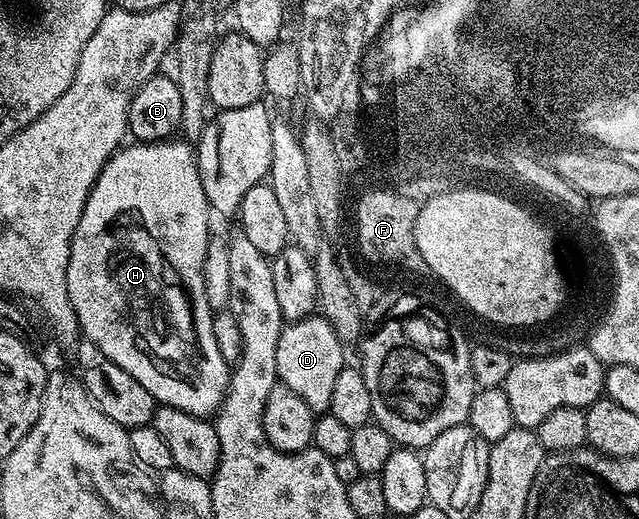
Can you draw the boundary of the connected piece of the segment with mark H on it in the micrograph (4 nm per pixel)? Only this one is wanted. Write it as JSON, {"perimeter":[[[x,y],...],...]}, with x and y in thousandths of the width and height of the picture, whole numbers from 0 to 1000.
{"perimeter":[[[269,266],[247,274],[205,274],[188,283],[186,291],[169,308],[167,318],[155,329],[149,356],[136,378],[127,420],[121,428],[121,443],[111,461],[108,489],[108,520],[105,522],[105,572],[124,615],[124,638],[138,647],[155,669],[155,686],[171,692],[189,713],[208,721],[233,759],[250,778],[277,790],[290,790],[304,802],[335,803],[349,780],[355,757],[358,705],[352,690],[346,690],[346,674],[340,674],[340,651],[333,651],[333,590],[322,578],[322,536],[318,509],[324,501],[322,478],[327,461],[324,447],[324,412],[327,395],[321,366],[316,362],[319,333],[311,333],[311,316],[305,310],[305,293],[297,276],[286,266]]]}

